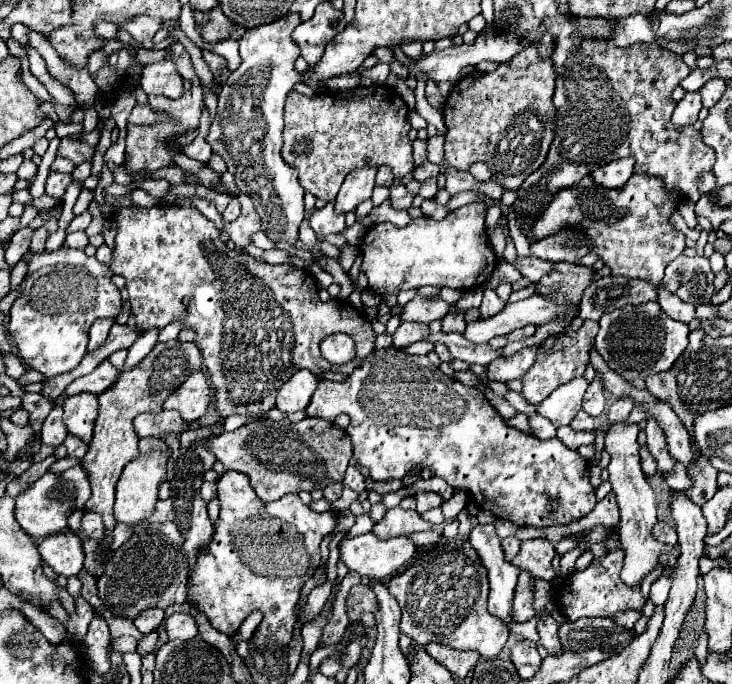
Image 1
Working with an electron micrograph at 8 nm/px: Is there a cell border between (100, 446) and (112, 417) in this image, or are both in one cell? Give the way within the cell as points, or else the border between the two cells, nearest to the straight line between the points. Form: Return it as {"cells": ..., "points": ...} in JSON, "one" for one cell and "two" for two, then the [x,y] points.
{"cells":"one","points":[[107,441]]}

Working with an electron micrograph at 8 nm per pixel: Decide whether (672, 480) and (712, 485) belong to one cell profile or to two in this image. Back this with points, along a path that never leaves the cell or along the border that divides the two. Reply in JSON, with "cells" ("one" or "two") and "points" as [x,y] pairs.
{"cells":"two","points":[[683,492],[684,490],[687,490],[688,488],[690,488],[690,486],[692,486],[692,481],[691,478],[688,476],[687,468]]}

